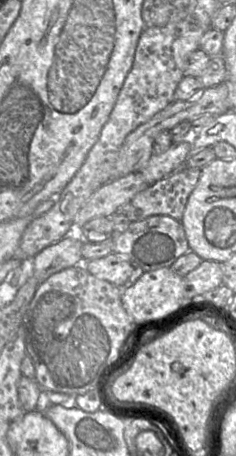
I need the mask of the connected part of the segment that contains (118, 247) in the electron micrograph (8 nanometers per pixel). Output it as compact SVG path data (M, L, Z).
M154 215L141 221L131 222L125 232L116 234L112 240L112 253L127 256L131 264L139 265L144 272L170 267L190 250L181 222L167 215Z

